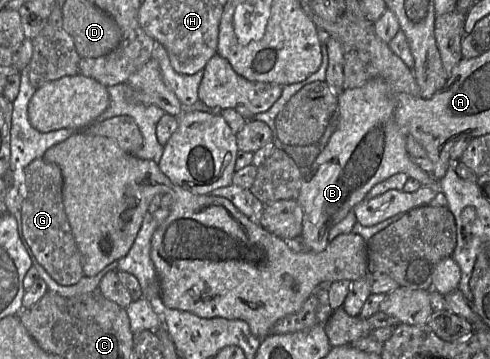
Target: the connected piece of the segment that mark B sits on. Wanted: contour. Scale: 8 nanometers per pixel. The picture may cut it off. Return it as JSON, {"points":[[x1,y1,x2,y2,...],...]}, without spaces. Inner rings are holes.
{"points":[[373,78,361,87,344,90,337,97,336,130,310,168,304,170,303,182,295,198,303,213,299,240,305,250,324,251,329,244,331,228,364,200,376,184,397,173,407,174,422,186,441,192,438,180,414,164,407,154,407,136,394,118,394,96,383,79]]}

